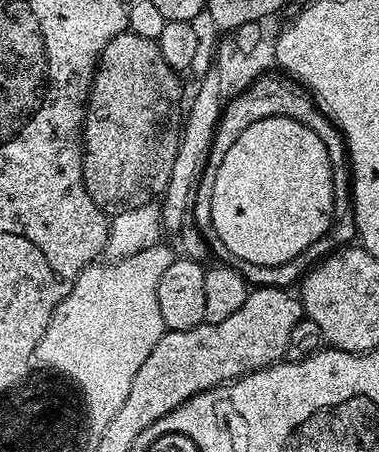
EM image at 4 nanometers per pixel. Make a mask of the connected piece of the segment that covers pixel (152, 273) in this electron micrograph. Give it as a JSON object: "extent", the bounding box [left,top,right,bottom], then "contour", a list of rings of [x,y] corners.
{"extent":[35,244,177,433],"contour":[[[154,244],[124,260],[89,265],[77,278],[73,290],[69,290],[67,297],[55,307],[53,318],[35,351],[40,360],[59,365],[59,368],[67,369],[67,372],[82,381],[87,399],[92,404],[89,407],[92,433],[103,432],[105,426],[113,422],[113,414],[121,410],[121,405],[133,387],[133,374],[141,370],[145,358],[149,358],[153,346],[157,346],[163,337],[165,329],[163,319],[155,307],[155,291],[161,282],[161,274],[165,274],[165,270],[169,270],[169,266],[177,259],[176,253],[171,253],[165,244]]]}

